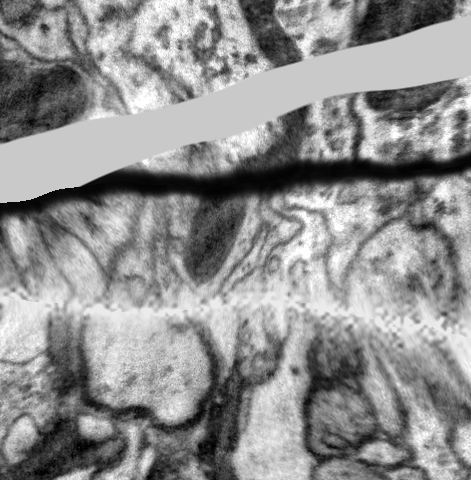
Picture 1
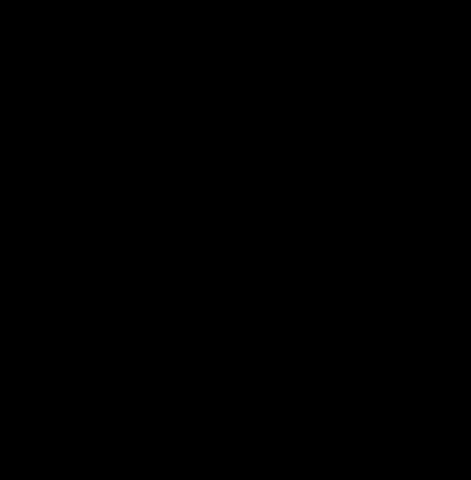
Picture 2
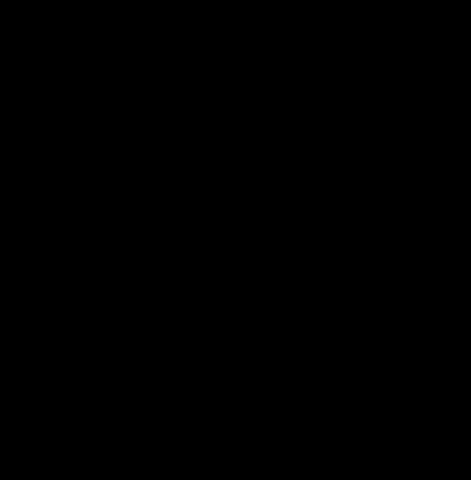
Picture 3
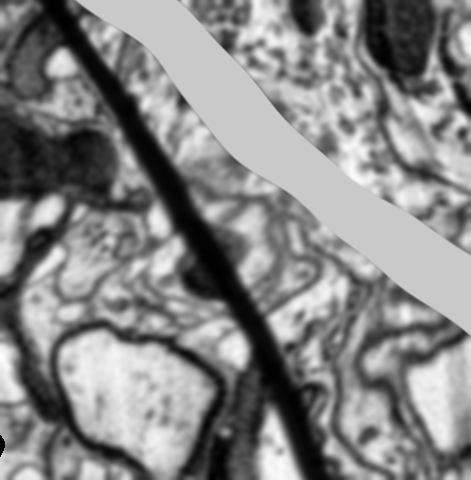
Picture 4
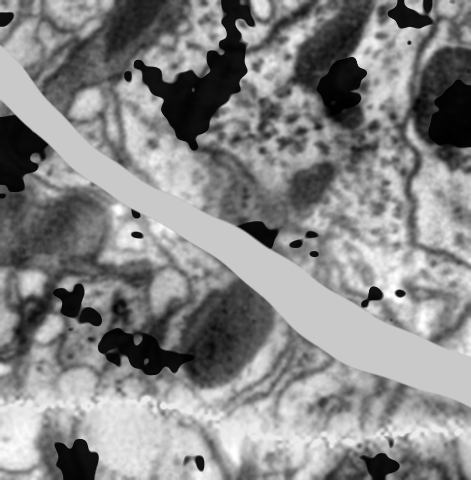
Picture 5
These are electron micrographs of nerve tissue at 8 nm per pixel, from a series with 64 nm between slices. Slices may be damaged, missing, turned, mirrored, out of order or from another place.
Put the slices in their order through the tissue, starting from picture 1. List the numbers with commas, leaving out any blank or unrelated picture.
1, 5, 4

